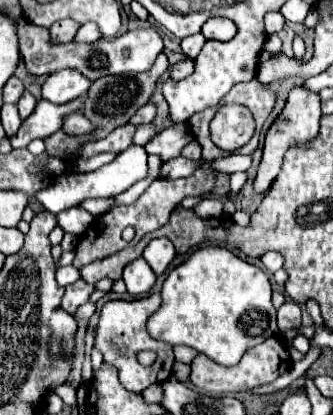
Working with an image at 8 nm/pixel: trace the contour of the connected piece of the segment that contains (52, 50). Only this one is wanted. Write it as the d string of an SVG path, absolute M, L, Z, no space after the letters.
M26 19L18 21L18 41L20 41L20 53L24 57L24 63L30 73L34 75L50 75L60 69L72 67L84 73L88 79L98 79L104 75L122 75L122 73L140 73L148 71L158 53L164 49L162 37L154 27L138 27L134 31L126 31L120 37L114 37L110 41L96 41L86 45L66 43L66 45L54 45L50 43L50 33L44 27L32 25Z

